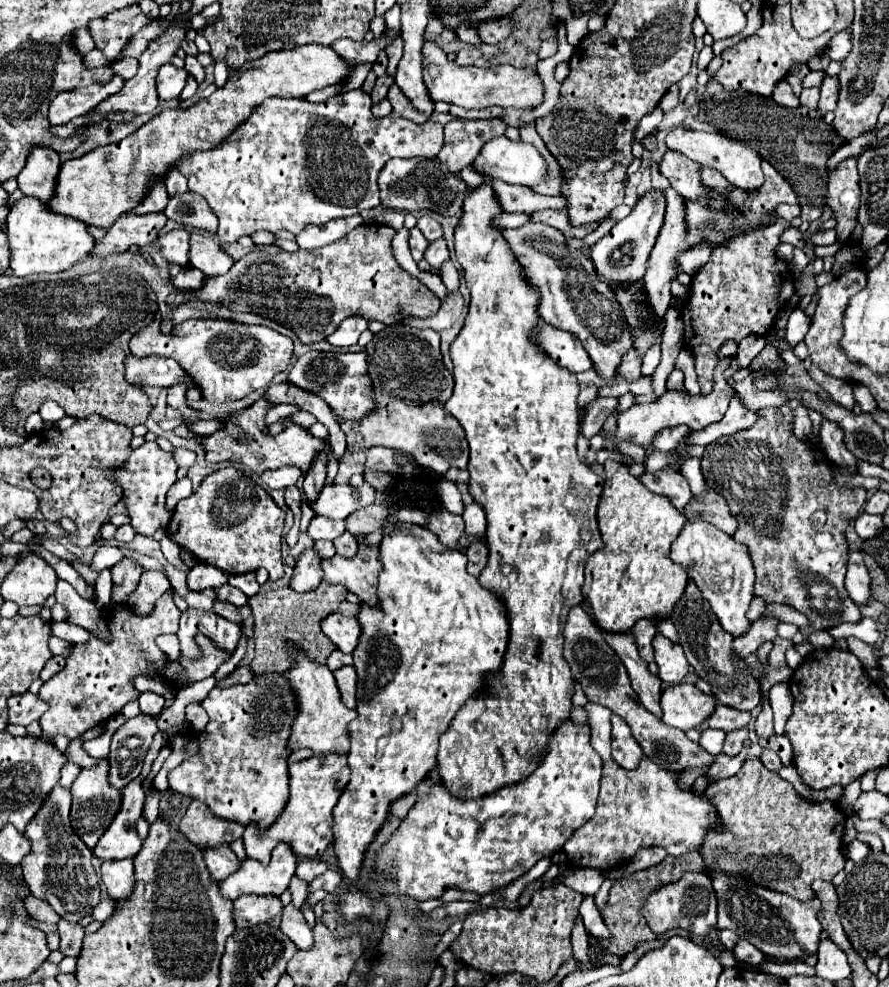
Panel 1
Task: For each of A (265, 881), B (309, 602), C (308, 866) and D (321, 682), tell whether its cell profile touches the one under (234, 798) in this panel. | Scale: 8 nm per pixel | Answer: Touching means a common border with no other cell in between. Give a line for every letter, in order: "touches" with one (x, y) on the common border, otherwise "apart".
A: apart
B: touches (269, 671)
C: apart
D: touches (297, 709)

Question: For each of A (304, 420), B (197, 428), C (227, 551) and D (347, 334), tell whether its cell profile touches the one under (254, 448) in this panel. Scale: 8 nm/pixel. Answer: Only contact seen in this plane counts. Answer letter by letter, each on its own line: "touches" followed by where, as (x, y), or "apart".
A: touches (297, 425)
B: touches (213, 433)
C: touches (238, 466)
D: apart

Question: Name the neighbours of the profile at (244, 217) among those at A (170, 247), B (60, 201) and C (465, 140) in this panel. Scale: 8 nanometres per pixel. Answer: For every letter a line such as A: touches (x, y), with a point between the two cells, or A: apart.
A: apart
B: touches (240, 125)
C: touches (443, 141)

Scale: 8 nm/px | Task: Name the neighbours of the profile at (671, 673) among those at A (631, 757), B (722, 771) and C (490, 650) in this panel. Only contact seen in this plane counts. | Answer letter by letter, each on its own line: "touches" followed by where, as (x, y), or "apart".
A: apart
B: apart
C: apart

